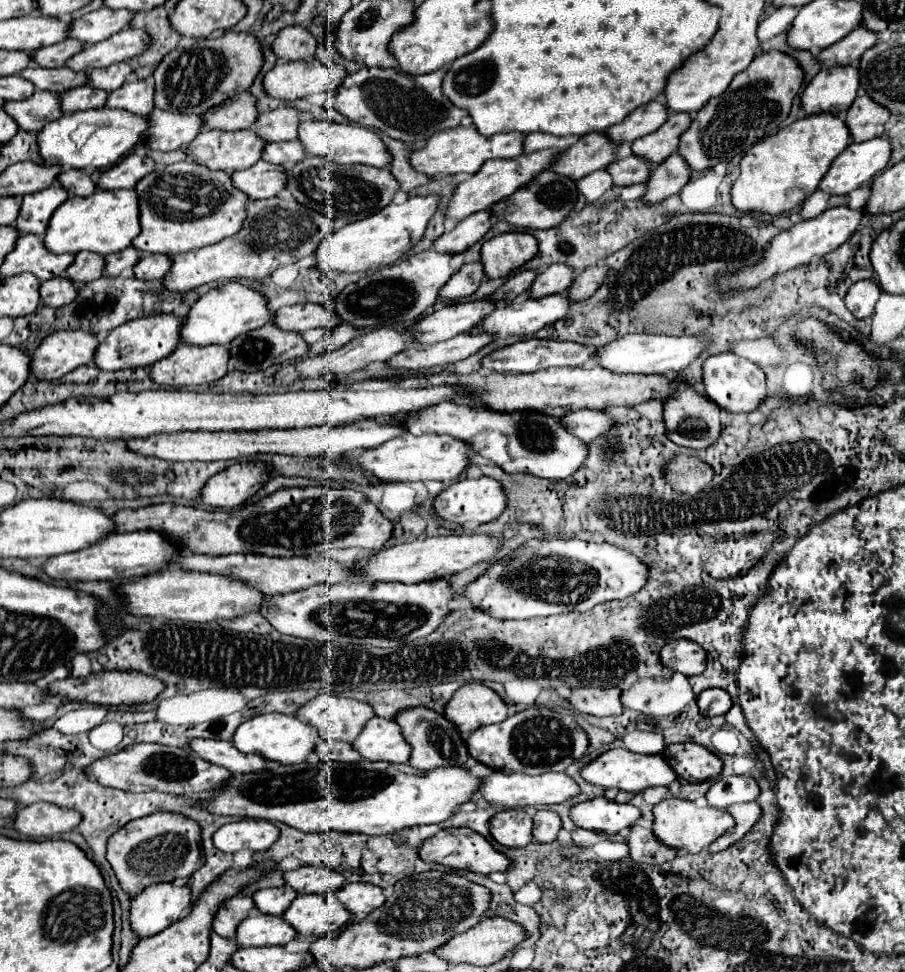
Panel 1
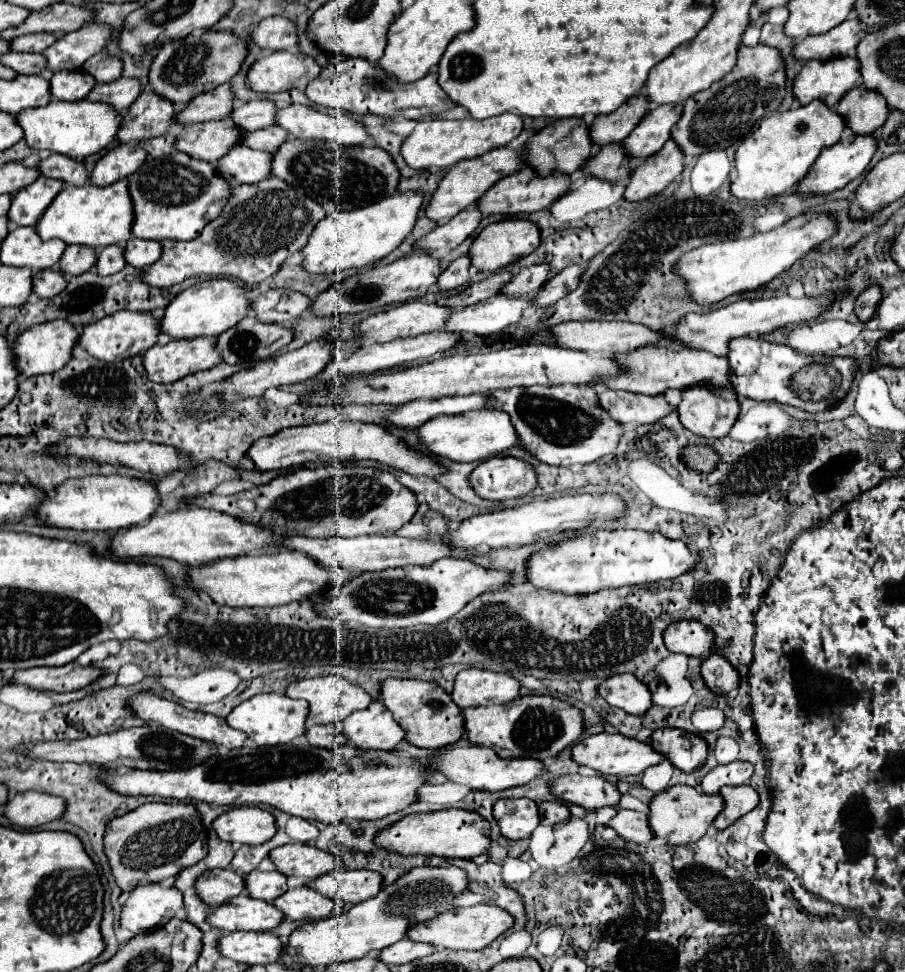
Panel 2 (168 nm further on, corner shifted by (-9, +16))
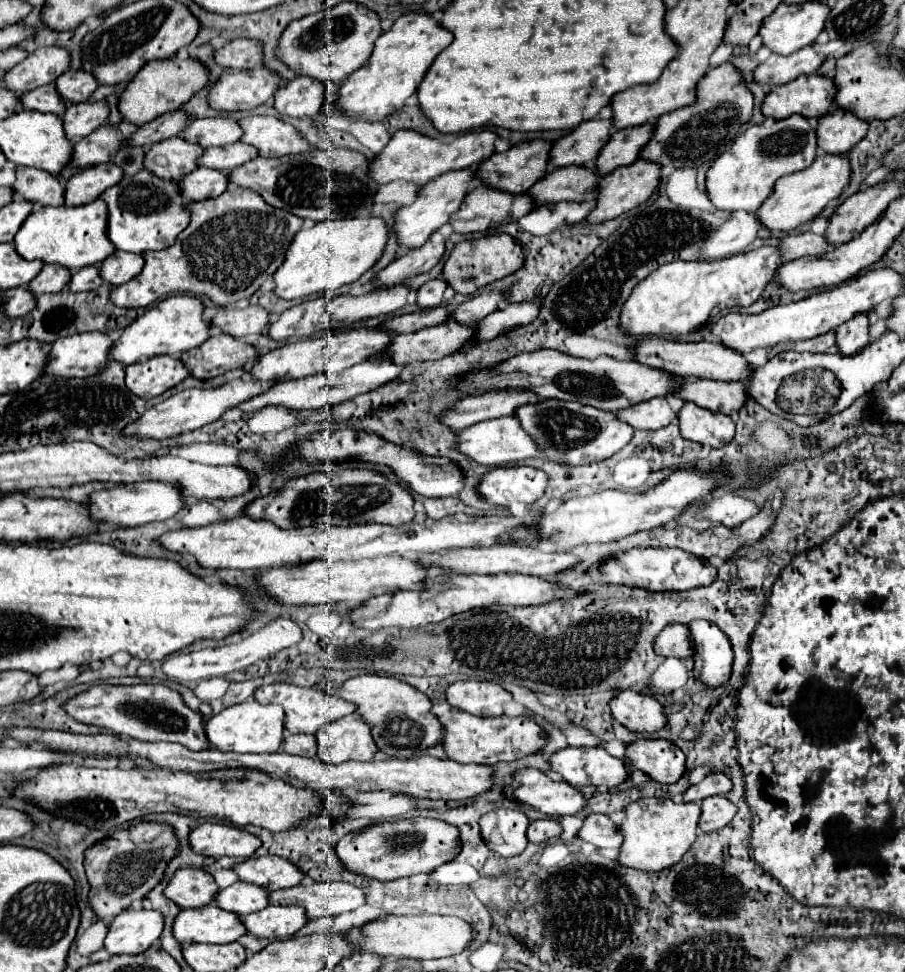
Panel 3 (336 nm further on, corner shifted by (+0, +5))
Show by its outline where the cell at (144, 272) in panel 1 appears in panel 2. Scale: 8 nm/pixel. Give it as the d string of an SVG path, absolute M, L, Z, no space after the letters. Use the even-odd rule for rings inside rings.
M130 238L124 246L124 260L134 268L144 268L154 264L160 258L160 252L162 252L160 242Z

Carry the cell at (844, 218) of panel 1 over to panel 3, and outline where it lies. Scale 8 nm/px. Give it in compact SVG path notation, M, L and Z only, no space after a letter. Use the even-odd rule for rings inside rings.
M763 245L759 249L739 253L733 257L725 257L719 261L673 261L673 263L667 263L667 265L659 267L657 271L653 271L651 275L647 275L647 279L643 279L633 289L631 297L625 301L623 311L621 311L621 327L635 337L661 335L661 333L679 335L679 333L695 331L697 327L703 327L705 323L713 321L723 309L729 309L735 305L747 307L751 303L755 303L761 297L761 291L767 287L767 283L771 283L775 279L777 267L781 265L781 257L783 255L781 255L779 247Z

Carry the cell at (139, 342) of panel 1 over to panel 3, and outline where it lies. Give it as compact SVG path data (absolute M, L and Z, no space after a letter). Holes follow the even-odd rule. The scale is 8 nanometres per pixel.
M103 331L79 333L57 339L49 349L45 373L55 377L91 377L107 367L111 357L111 337Z

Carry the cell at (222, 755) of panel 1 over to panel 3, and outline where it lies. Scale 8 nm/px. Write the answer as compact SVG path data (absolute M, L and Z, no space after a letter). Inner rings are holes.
M93 685L89 691L67 701L65 709L73 719L81 723L105 727L117 735L129 735L139 741L161 739L185 745L191 751L211 749L201 715L185 707L179 693L165 685L133 685L133 687Z

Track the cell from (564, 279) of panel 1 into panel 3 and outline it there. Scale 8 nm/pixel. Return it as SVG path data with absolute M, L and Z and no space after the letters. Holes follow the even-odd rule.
M499 291L497 293L481 293L481 295L471 297L469 301L461 303L453 311L451 319L455 319L455 321L459 319L459 323L467 323L467 325L477 325L489 313L493 313L505 305L507 305L507 299L503 299L503 295L499 295Z

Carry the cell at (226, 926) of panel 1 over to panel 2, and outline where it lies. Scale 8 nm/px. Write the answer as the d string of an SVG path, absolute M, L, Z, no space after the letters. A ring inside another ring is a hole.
M220 868L202 874L194 884L198 896L208 906L220 906L228 898L238 896L244 890L244 878L240 874L232 870L220 870Z

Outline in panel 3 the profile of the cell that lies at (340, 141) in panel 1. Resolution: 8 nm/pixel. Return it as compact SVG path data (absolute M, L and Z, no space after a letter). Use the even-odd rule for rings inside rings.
M253 115L239 121L243 127L243 143L255 145L261 157L283 157L299 151L313 151L315 147L301 137L301 133L291 125L275 117Z

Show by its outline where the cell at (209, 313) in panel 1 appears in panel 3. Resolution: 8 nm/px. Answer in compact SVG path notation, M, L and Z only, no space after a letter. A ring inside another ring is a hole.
M171 295L163 299L155 309L139 315L115 341L111 349L111 359L131 365L137 361L145 361L155 355L177 355L199 347L211 337L211 321L203 317L203 301L191 295Z

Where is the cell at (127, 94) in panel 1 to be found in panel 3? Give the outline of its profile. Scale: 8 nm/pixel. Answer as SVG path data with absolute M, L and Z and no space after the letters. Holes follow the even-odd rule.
M107 101L75 103L63 115L67 139L71 143L77 143L79 139L87 137L97 127L105 125L107 119L109 119L109 103Z

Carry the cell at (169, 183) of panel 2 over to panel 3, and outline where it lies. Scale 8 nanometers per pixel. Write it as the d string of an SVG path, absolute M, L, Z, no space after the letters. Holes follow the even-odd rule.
M143 169L139 173L125 175L121 183L109 187L101 199L107 203L109 209L109 225L107 235L113 245L121 251L131 253L145 253L145 251L159 251L171 247L177 235L189 225L191 213L185 209L185 199L179 195L179 183L173 179L159 179L151 175L151 171Z

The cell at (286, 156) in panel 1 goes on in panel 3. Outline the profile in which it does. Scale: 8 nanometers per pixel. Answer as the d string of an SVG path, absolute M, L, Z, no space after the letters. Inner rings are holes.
M231 143L223 147L209 147L205 149L203 157L199 159L201 167L211 167L219 171L233 171L235 167L241 167L243 163L259 157L255 147L247 147L247 143Z

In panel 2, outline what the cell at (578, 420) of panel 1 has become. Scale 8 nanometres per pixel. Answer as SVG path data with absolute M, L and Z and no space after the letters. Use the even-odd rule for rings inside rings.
M606 390L600 394L600 404L616 416L622 424L636 422L636 424L654 424L660 418L668 416L676 408L664 400L664 396L646 396L634 394L626 390Z

